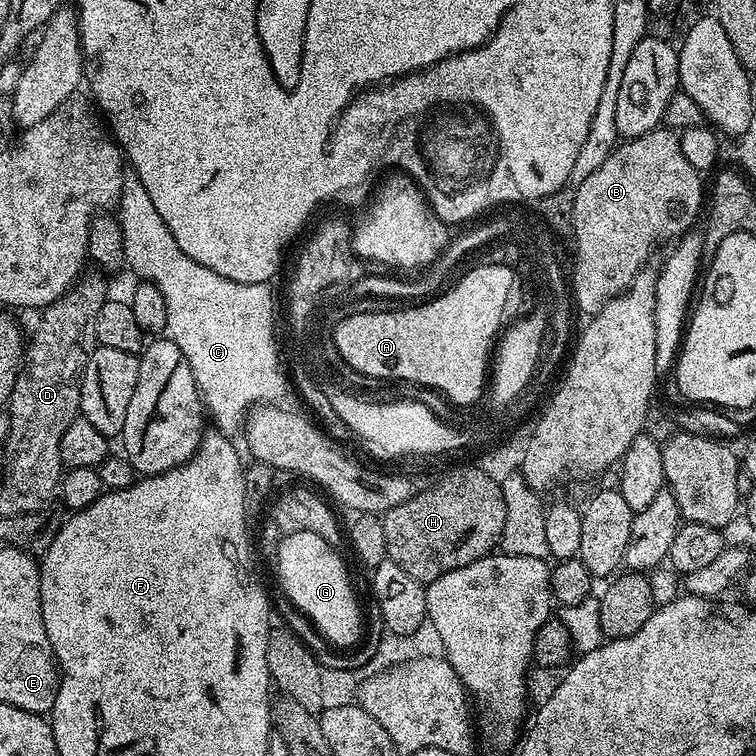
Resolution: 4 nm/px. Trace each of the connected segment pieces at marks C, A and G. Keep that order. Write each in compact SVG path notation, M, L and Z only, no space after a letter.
M131 170L125 171L124 174L122 194L120 195L120 203L118 205L118 219L122 226L124 263L127 271L130 270L134 275L140 276L136 278L139 278L141 281L153 284L159 299L164 299L164 320L168 323L168 332L166 332L167 339L173 340L178 346L178 350L182 350L182 354L194 374L196 385L200 387L200 399L204 401L207 415L210 417L211 423L212 420L216 423L213 424L215 431L223 432L229 438L235 437L235 432L237 435L243 429L245 419L253 408L267 405L269 402L279 401L276 399L284 392L284 378L286 382L286 372L282 367L282 352L278 348L278 338L270 338L268 332L266 332L266 338L262 338L262 312L254 312L254 284L234 282L230 278L222 278L222 274L214 274L214 270L210 270L206 266L194 262L194 258L190 258L190 254L182 254L182 246L178 246L178 242L174 242L174 234L170 234L166 222L162 222L162 214L158 214L158 209L154 207L154 202L150 198L150 194L146 194L146 186L142 186L138 174Z
M483 265L465 272L451 287L441 291L435 298L417 303L420 304L417 308L404 306L395 312L349 316L335 325L332 331L333 340L338 354L348 363L353 373L361 372L362 375L372 376L376 380L401 382L409 376L423 378L427 384L446 386L447 392L452 392L457 399L464 399L470 405L486 391L494 341L501 331L500 323L504 320L504 307L508 304L508 295L511 292L514 292L511 272L505 271L503 265Z
M290 534L281 539L276 548L276 572L280 575L283 595L311 621L311 627L320 631L332 644L347 650L360 637L361 601L356 601L352 580L342 557L333 545L327 544L318 534Z

